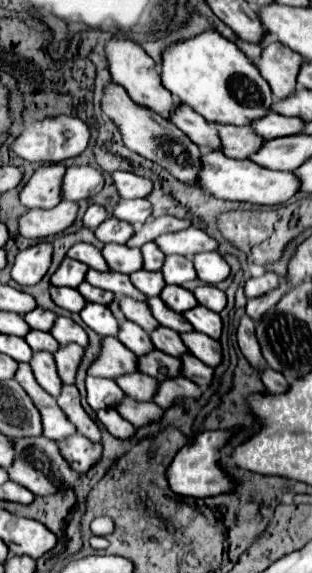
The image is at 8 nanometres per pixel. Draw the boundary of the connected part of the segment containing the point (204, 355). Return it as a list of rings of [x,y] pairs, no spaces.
[[[187,332],[181,336],[183,342],[187,342],[187,348],[193,356],[197,356],[201,362],[209,364],[209,366],[219,366],[223,356],[221,356],[221,344],[213,338],[207,338],[199,332]]]

